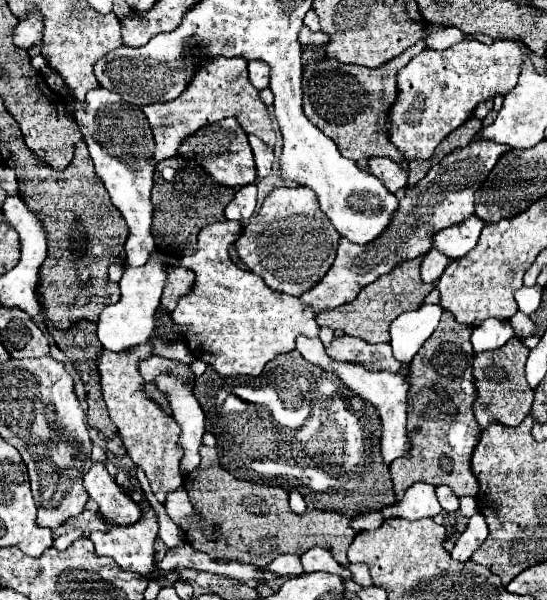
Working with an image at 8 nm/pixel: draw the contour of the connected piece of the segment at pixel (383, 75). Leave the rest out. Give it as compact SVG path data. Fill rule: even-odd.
M418 41L414 47L408 47L402 55L390 59L388 63L366 69L360 65L346 65L336 59L320 59L312 61L304 67L304 115L334 143L338 145L340 153L348 159L362 159L362 157L390 157L396 163L402 163L404 157L398 153L398 149L392 147L388 137L378 131L378 121L386 115L386 111L392 107L394 97L398 93L396 89L396 73L426 45Z

